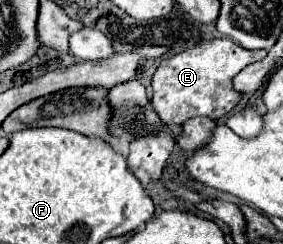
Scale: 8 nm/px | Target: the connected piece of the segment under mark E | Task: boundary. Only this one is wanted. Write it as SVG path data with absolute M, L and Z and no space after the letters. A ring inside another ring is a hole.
M217 38L165 58L151 78L153 106L167 124L183 124L195 116L209 116L213 120L229 116L243 98L243 94L233 90L235 74L239 74L243 66L259 62L265 56L265 50L245 50L229 38Z

